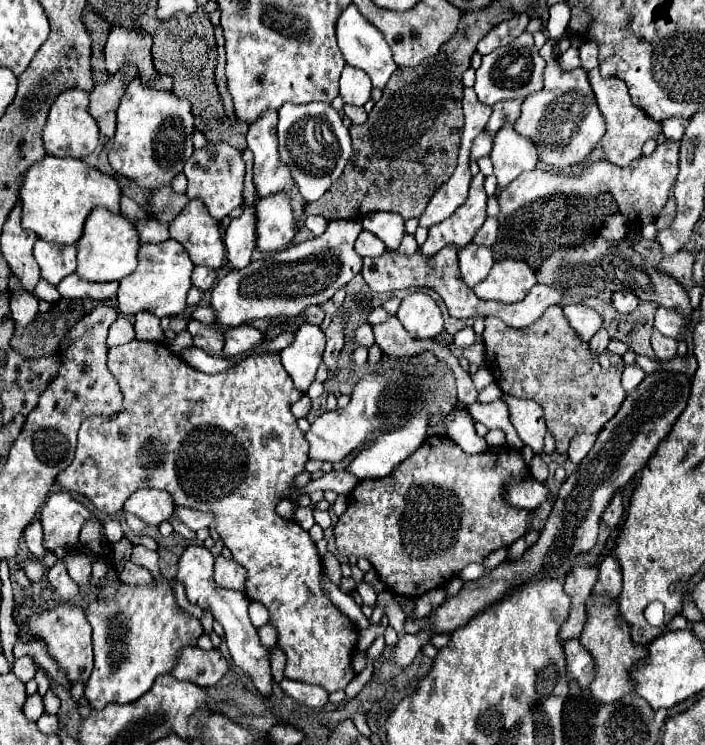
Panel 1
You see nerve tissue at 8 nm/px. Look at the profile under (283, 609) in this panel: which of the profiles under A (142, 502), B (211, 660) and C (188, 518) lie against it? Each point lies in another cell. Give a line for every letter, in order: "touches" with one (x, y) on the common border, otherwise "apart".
A: touches (152, 488)
B: apart
C: touches (198, 511)

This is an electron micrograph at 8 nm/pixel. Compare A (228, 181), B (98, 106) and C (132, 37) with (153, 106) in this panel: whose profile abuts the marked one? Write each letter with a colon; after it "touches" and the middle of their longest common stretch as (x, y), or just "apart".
A: touches (186, 161)
B: touches (119, 105)
C: touches (150, 86)

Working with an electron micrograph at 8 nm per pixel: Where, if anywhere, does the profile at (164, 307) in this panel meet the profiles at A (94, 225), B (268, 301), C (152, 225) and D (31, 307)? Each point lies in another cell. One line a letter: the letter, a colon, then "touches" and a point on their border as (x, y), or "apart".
A: touches (136, 264)
B: apart
C: touches (154, 242)
D: apart

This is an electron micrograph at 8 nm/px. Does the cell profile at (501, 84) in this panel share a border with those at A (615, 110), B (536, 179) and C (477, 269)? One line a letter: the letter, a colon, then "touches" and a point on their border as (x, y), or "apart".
A: apart
B: apart
C: apart

